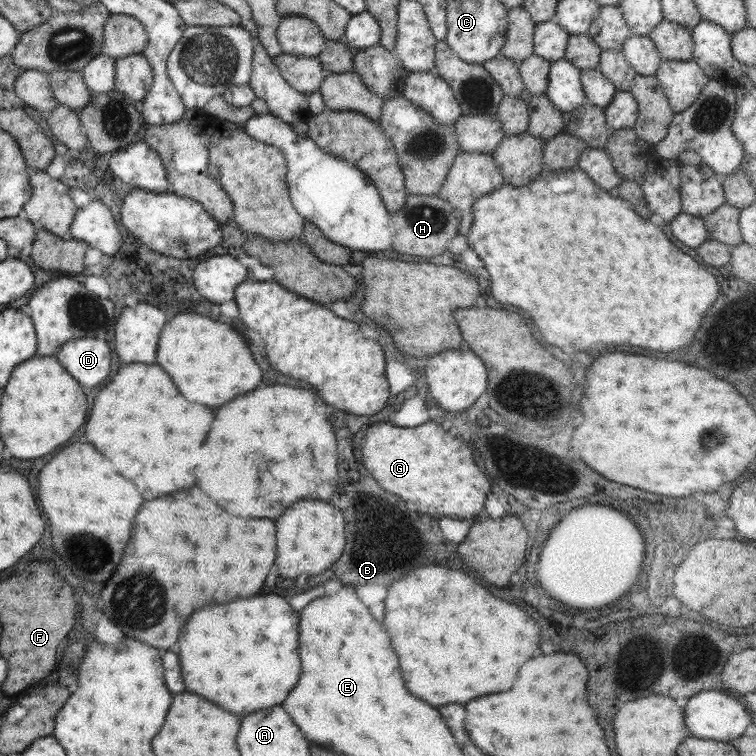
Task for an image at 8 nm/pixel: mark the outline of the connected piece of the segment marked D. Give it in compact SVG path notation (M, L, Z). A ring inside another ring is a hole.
M102 336L97 340L91 337L67 340L53 356L57 356L59 364L79 382L79 386L95 388L109 376L111 352Z

